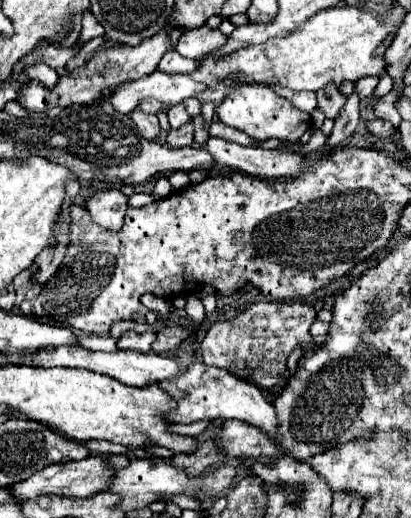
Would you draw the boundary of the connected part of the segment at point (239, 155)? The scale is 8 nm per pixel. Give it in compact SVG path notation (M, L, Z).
M209 138L207 150L211 152L215 164L223 164L251 176L295 178L295 174L301 172L301 156L293 152L261 150L221 138Z

